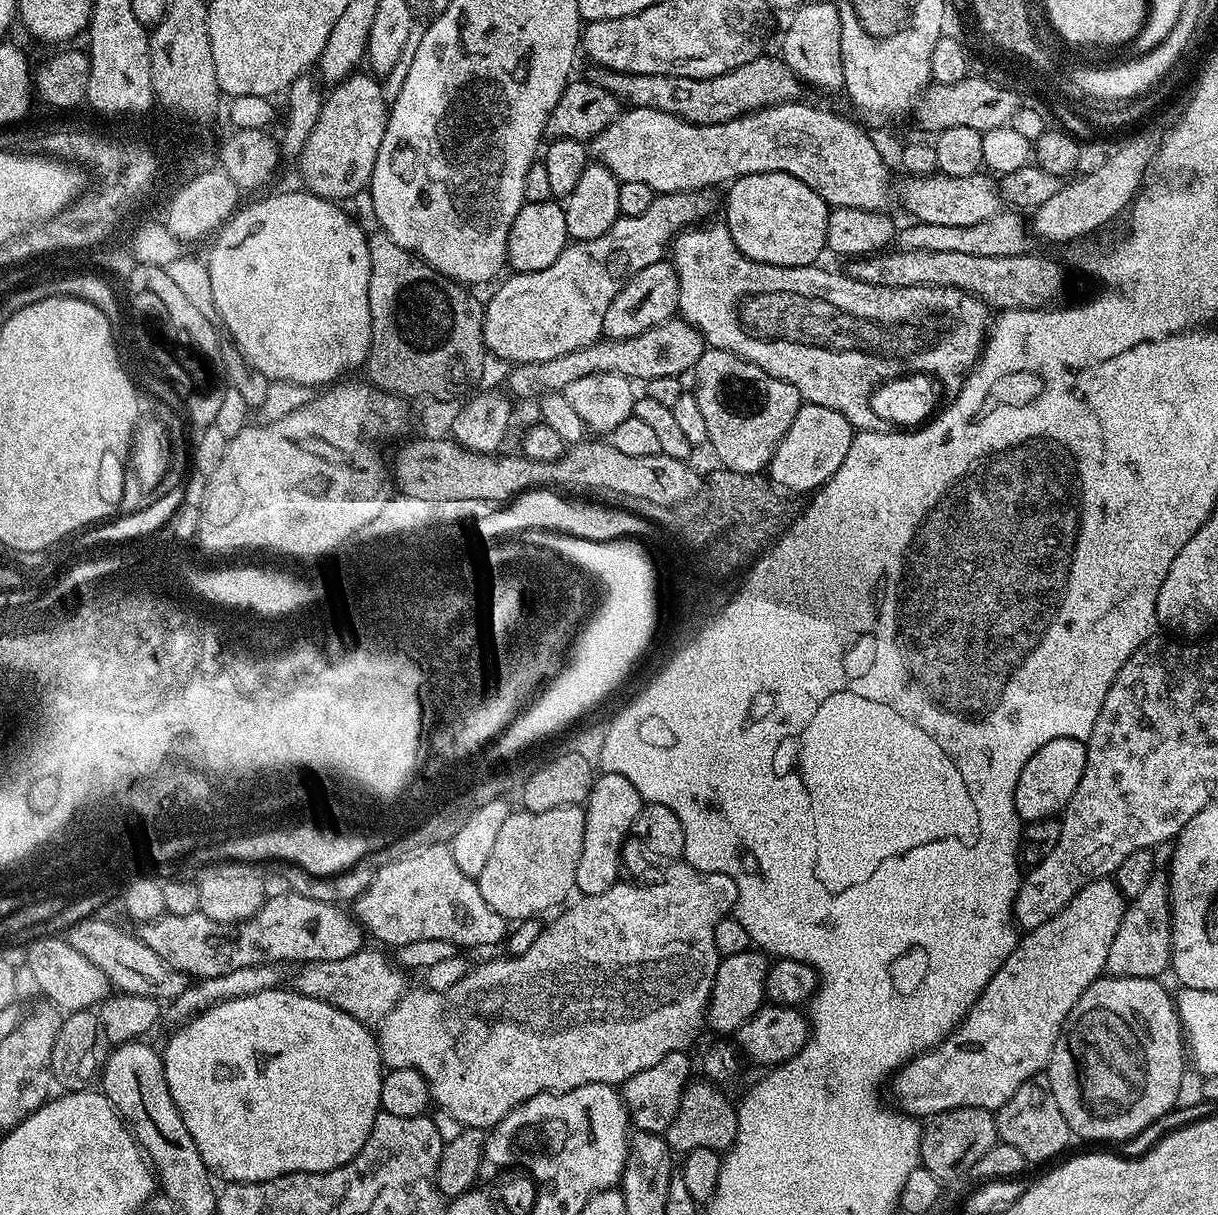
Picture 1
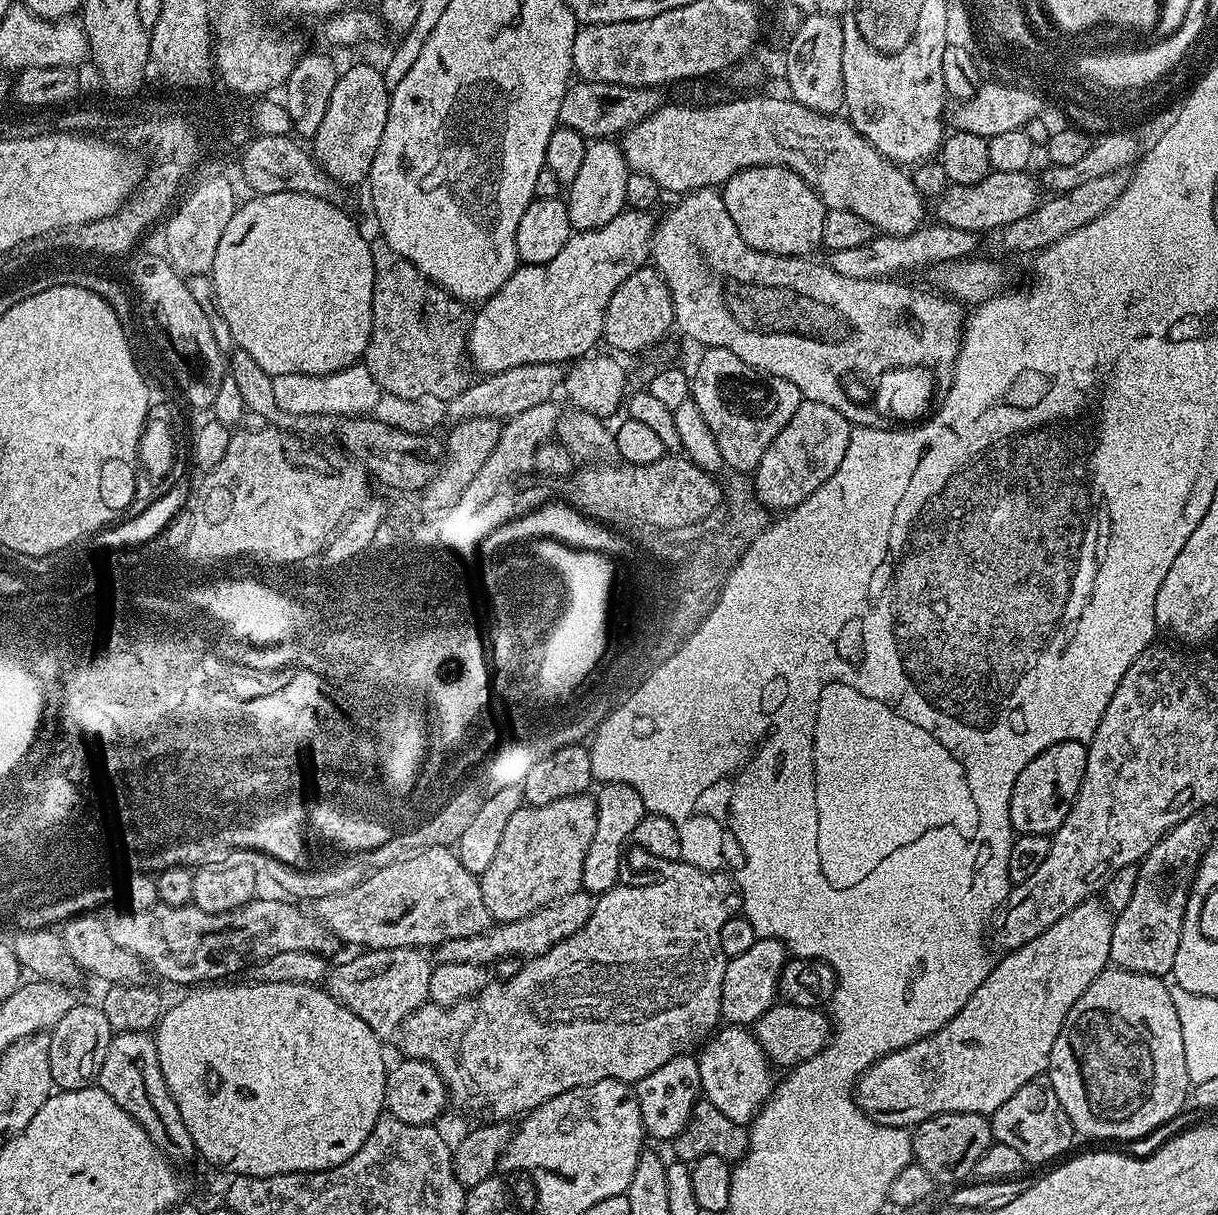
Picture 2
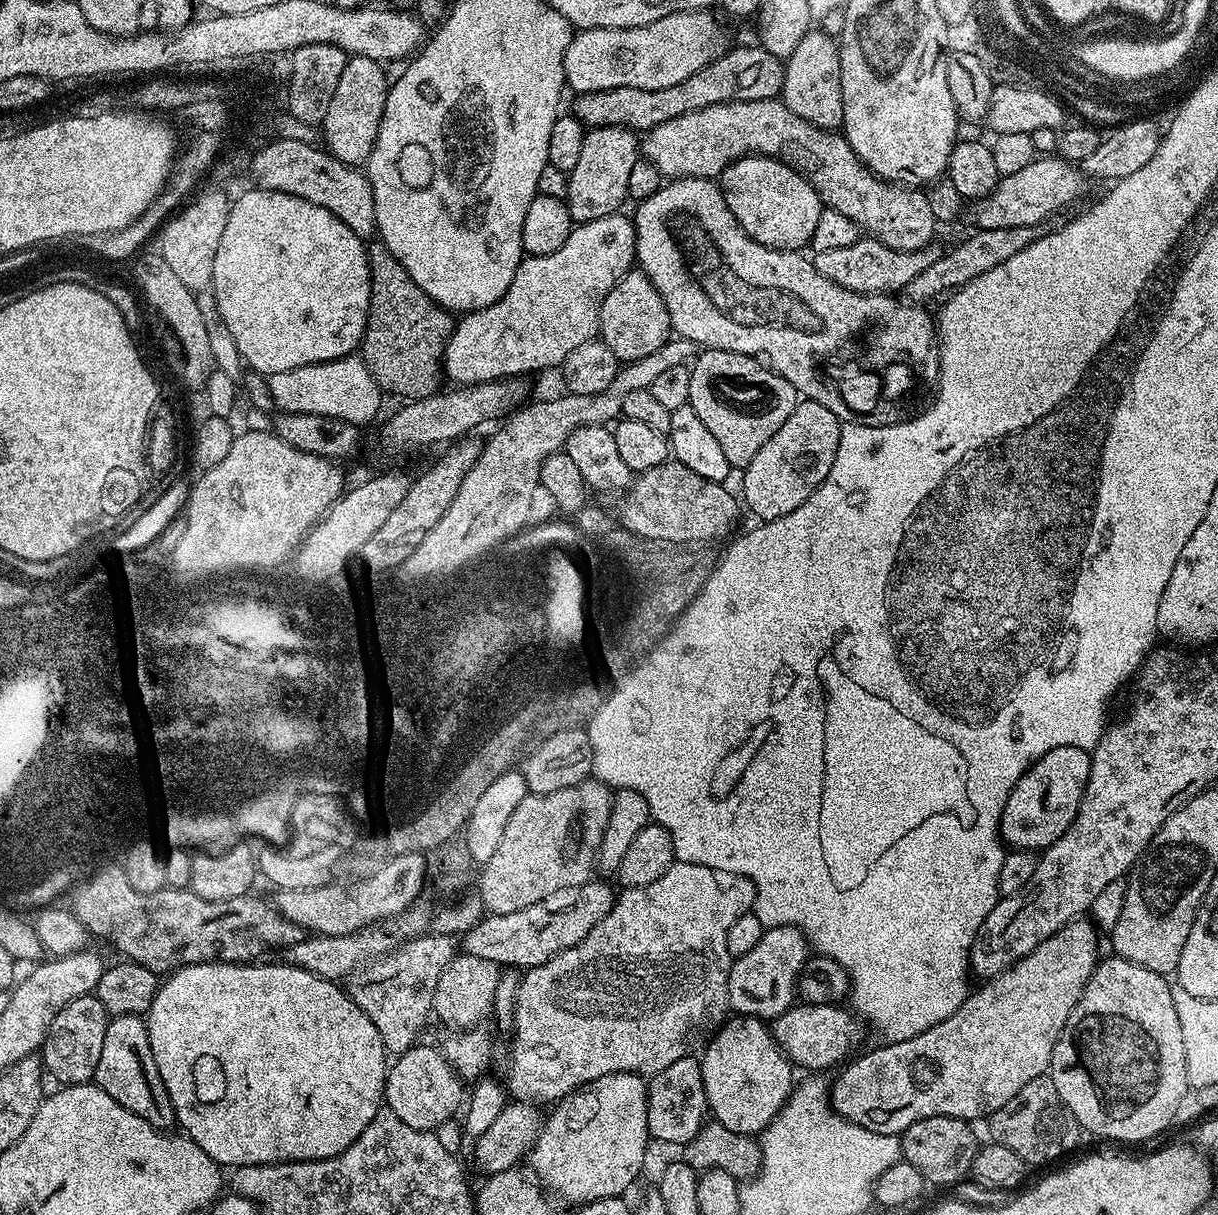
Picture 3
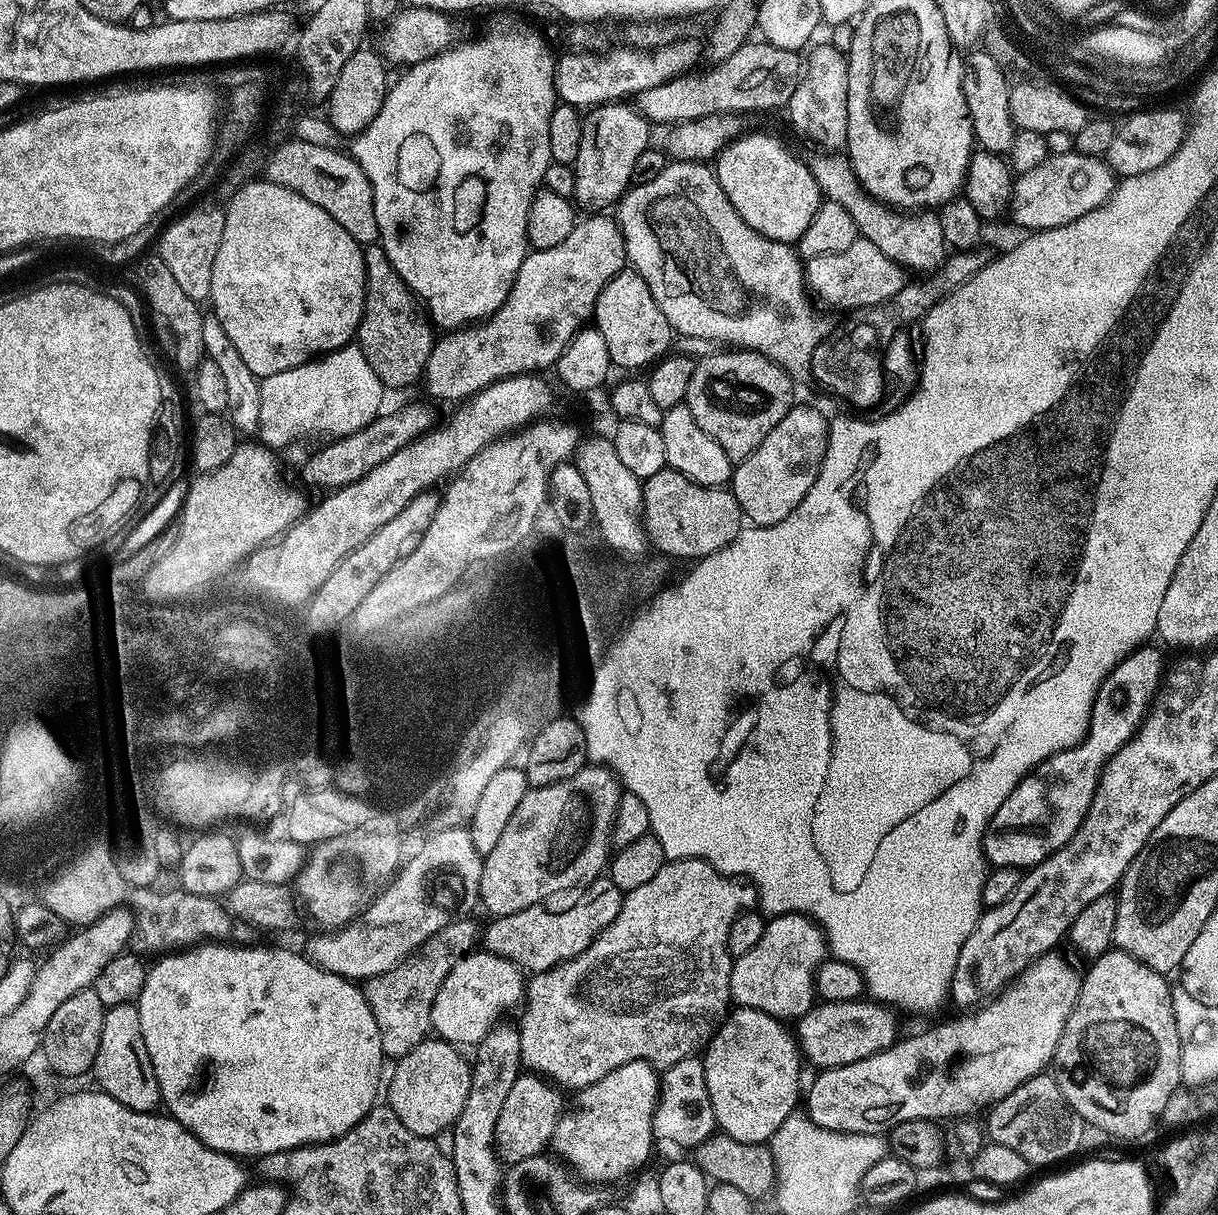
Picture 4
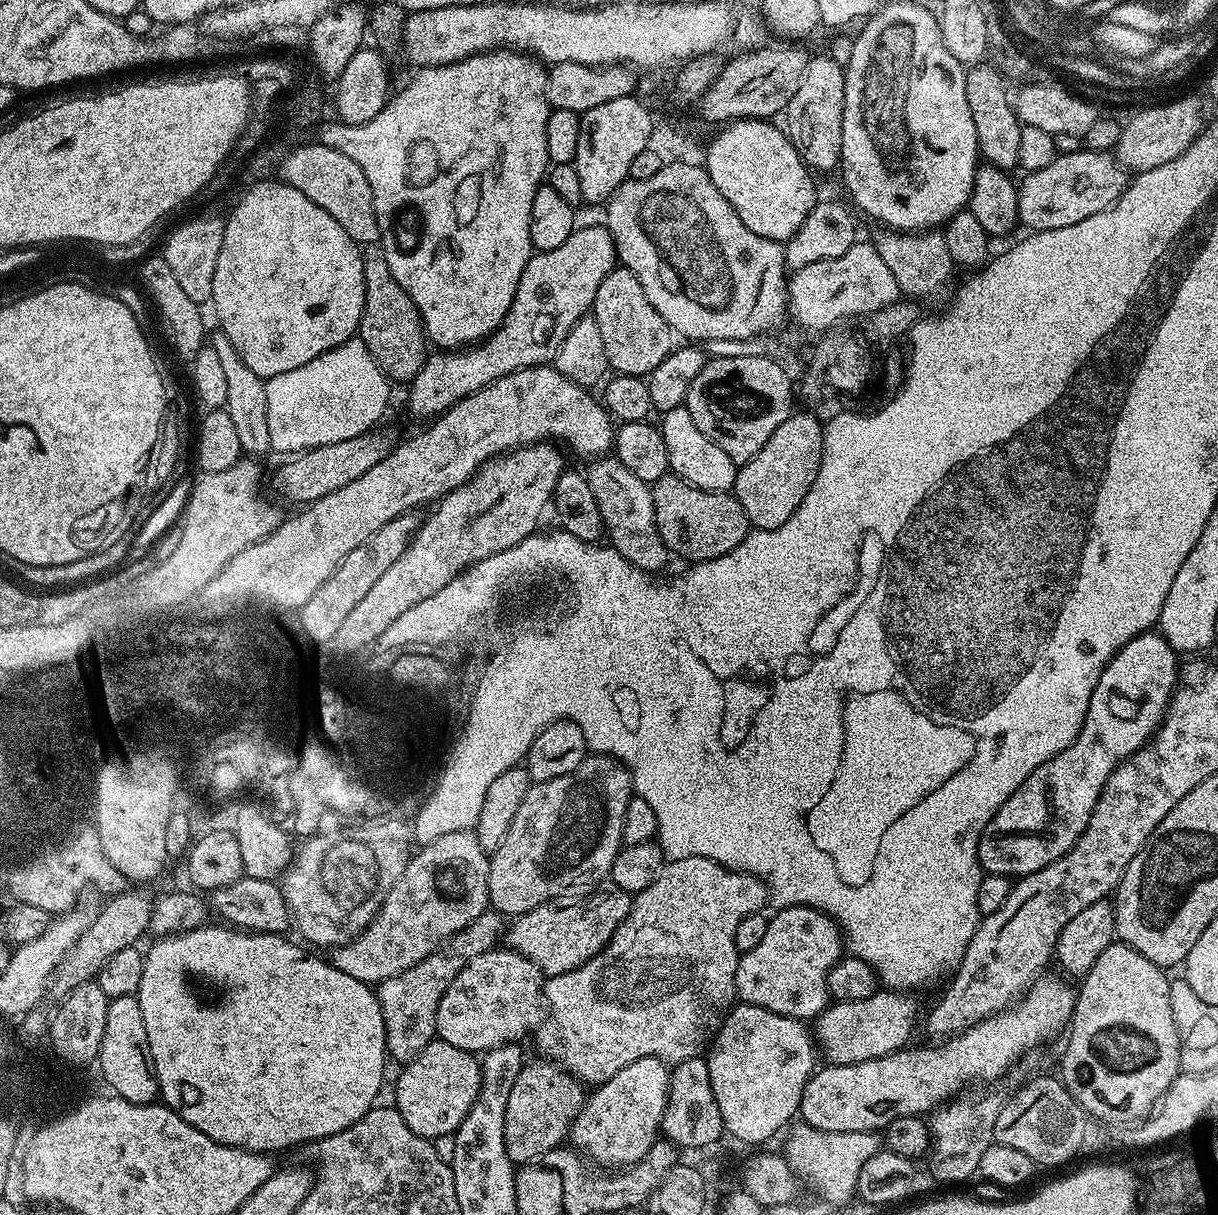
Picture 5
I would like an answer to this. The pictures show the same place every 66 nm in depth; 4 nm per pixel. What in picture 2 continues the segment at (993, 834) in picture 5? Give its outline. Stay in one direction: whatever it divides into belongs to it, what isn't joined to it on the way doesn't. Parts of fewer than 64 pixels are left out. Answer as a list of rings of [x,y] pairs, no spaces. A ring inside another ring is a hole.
[[[1063,740],[1038,754],[1018,774],[1014,782],[1014,790],[1010,794],[1010,822],[1013,833],[1042,834],[1051,837],[1066,822],[1066,814],[1074,806],[1078,798],[1078,790],[1082,786],[1082,778],[1086,770],[1088,749],[1079,740]]]

